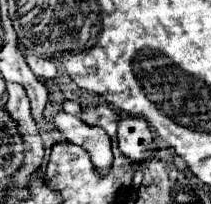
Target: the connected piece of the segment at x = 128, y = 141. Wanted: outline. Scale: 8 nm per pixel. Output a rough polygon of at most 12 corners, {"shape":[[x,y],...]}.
{"shape":[[131,115],[117,125],[123,155],[143,161],[153,145],[149,123]]}

